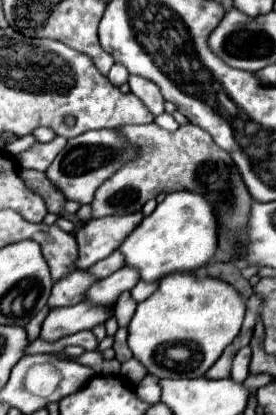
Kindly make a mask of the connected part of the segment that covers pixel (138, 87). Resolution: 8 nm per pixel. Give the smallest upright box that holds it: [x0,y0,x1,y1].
[129,76,163,116]

